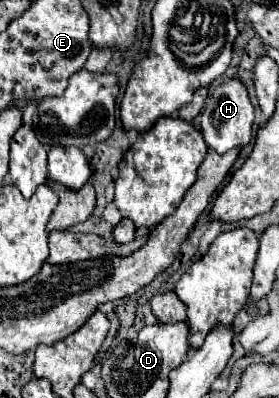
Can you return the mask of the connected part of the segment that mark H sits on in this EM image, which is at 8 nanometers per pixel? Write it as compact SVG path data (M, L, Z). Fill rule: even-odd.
M237 78L219 84L209 94L201 114L201 130L205 134L205 142L211 152L225 154L231 148L245 148L251 140L251 124L253 124L253 106L249 102L245 86Z

